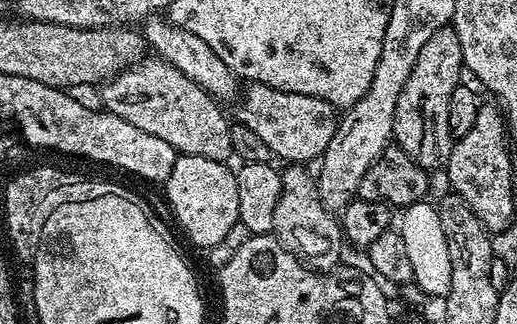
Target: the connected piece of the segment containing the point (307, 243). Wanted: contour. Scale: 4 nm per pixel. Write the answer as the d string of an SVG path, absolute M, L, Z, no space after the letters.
M290 165L281 172L280 201L276 201L273 236L307 267L323 273L335 270L344 248L344 236L339 216L320 201L315 176L302 165Z

